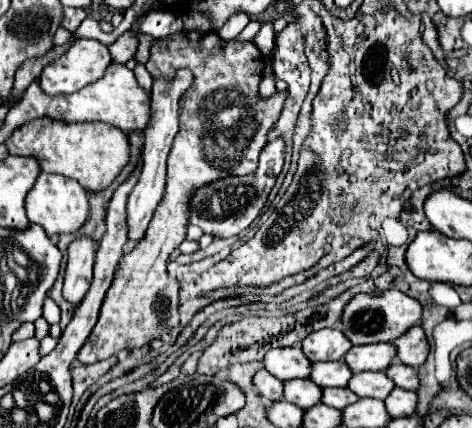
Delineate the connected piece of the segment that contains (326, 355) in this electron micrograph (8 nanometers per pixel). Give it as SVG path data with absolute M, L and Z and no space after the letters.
M320 329L302 341L302 351L310 361L340 361L352 343L340 329Z

